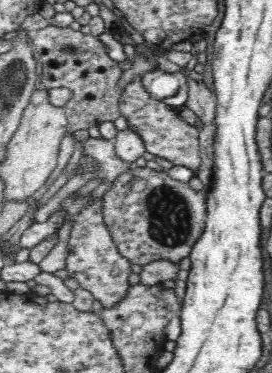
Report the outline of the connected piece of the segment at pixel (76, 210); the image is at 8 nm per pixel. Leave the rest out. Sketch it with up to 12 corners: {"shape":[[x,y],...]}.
{"shape":[[72,196],[66,258],[105,308],[130,288],[130,261],[104,225],[100,201]]}

